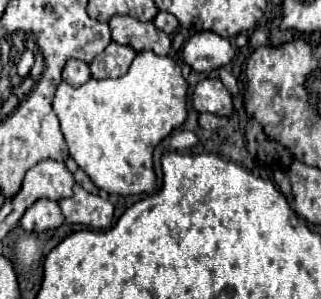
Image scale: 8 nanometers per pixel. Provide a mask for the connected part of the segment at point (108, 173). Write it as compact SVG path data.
M151 51L137 53L127 75L117 79L91 79L81 87L73 87L65 81L59 83L53 97L53 111L61 123L63 137L69 147L69 155L77 165L91 177L91 181L111 195L133 195L151 193L155 189L153 171L153 149L173 129L181 127L187 119L187 81L181 75L181 67L171 57L159 57Z

